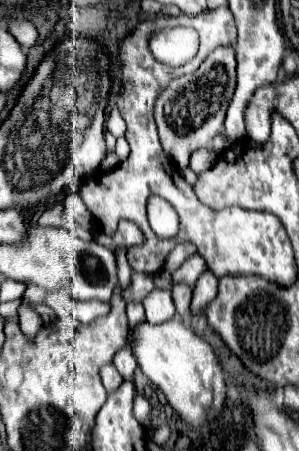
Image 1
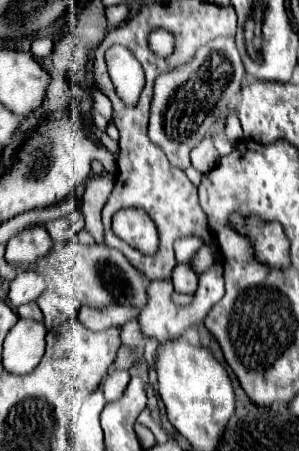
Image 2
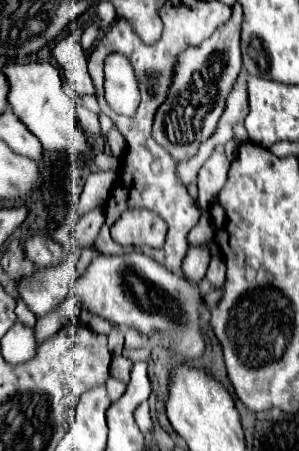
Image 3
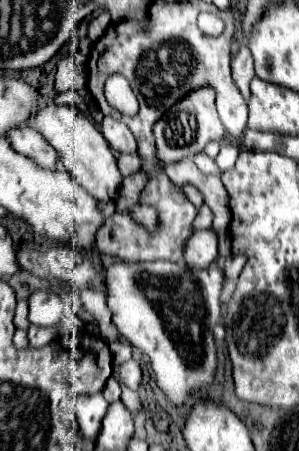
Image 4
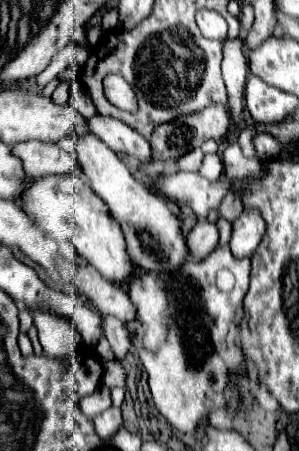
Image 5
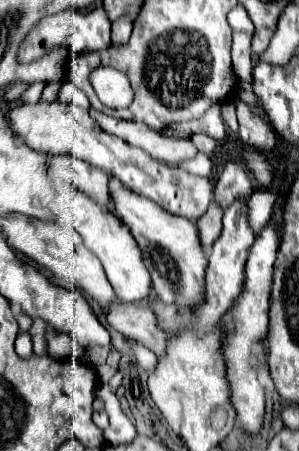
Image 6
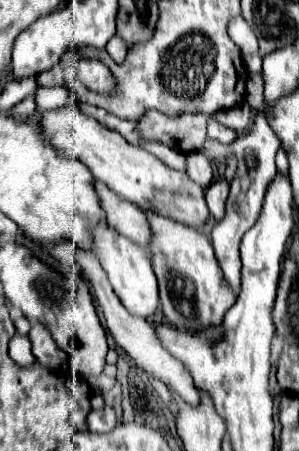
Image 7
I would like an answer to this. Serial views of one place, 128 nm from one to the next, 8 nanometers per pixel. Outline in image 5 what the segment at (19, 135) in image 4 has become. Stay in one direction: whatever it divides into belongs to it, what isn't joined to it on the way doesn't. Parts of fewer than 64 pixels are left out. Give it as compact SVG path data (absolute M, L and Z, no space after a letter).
M26 140L24 144L14 144L12 152L20 156L28 176L52 176L52 174L80 174L76 156L64 150L60 144L48 144L42 140Z

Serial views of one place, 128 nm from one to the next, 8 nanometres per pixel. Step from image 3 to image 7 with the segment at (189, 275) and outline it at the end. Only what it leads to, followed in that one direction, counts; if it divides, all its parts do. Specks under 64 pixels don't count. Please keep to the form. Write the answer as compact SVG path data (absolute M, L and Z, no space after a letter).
M218 180L214 182L208 190L206 190L206 202L210 208L210 216L220 222L224 218L224 206L226 206L226 198L228 198L228 182L226 180Z

